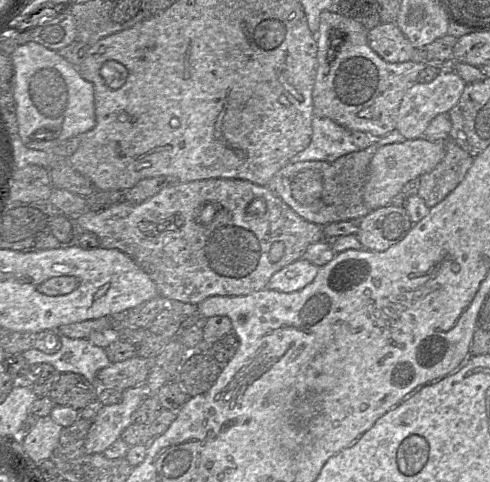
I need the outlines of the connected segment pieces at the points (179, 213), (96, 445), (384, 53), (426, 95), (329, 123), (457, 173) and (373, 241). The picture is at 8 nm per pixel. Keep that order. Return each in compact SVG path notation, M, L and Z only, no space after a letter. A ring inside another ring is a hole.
M241 179L170 183L140 204L121 201L99 213L84 211L76 217L76 222L82 231L97 235L101 248L118 249L130 257L153 280L159 296L167 303L200 304L211 296L245 296L260 291L275 272L301 259L309 245L325 240L324 226L300 217L267 186ZM205 205L215 207L215 217L209 224L201 224L197 219ZM276 242L283 244L283 255L277 262L271 262L269 252Z
M146 383L124 390L121 400L112 405L99 406L96 417L85 440L87 454L103 453L117 441L123 431L132 424L132 416L148 397Z
M379 23L367 32L370 48L389 63L413 60L414 47L395 23Z
M441 73L430 83L415 83L404 95L397 115L396 130L406 140L425 137L425 130L439 114L448 113L458 103L466 82L456 73Z
M315 115L312 120L312 138L310 144L294 155L289 163L302 161L333 162L341 156L360 150L353 142L351 131L327 117Z
M447 140L444 158L432 171L419 178L420 187L417 195L431 209L460 185L473 162L474 157L452 140Z
M388 204L370 211L359 221L355 234L362 249L382 252L398 244L412 228L406 209Z

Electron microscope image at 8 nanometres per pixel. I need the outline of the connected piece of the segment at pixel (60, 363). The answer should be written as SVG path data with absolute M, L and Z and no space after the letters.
M60 335L60 349L53 354L32 347L22 355L29 365L47 363L58 373L78 373L94 383L97 373L112 364L104 348L90 343L88 339L75 339L64 335Z

